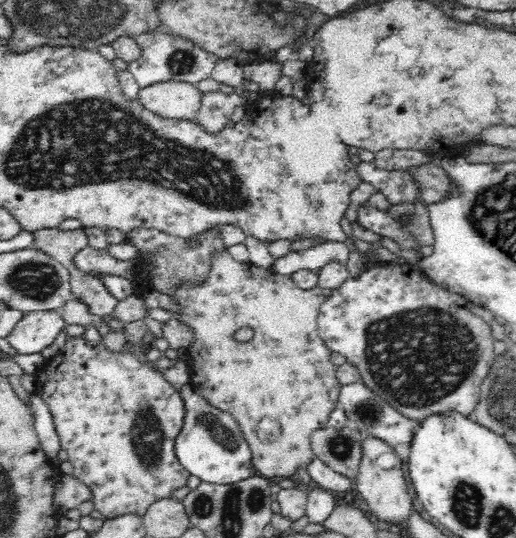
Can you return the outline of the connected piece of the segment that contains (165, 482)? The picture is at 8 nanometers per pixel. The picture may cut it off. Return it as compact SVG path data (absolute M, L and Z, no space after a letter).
M76 336L76 338L66 337L64 346L54 356L46 358L45 363L35 372L34 376L36 384L38 382L42 386L40 397L44 399L44 404L46 404L48 411L50 411L52 423L54 423L54 428L58 433L60 448L65 452L67 461L72 464L71 475L76 477L78 482L88 487L88 493L90 493L89 499L93 502L95 510L99 510L106 518L116 518L125 514L135 514L142 517L148 506L156 498L169 496L172 489L176 487L180 488L187 484L187 480L191 474L181 466L174 454L174 439L176 438L176 434L180 432L180 428L182 428L182 420L184 418L184 405L182 405L179 391L169 384L162 377L161 373L151 369L142 362L136 355L136 352L134 352L132 344L126 339L122 344L122 350L114 352L102 340L94 346L94 344L90 344L82 336Z

